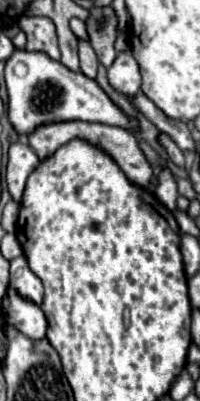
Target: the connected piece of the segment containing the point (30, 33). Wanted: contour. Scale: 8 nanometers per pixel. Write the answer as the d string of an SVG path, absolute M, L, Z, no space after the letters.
M24 16L20 20L20 30L26 32L26 50L46 52L50 58L60 60L58 38L54 30L54 22L44 16Z

